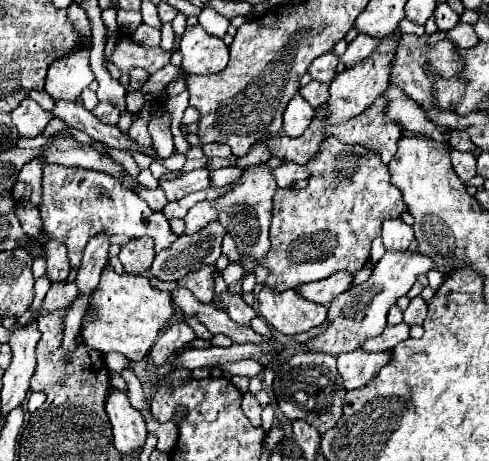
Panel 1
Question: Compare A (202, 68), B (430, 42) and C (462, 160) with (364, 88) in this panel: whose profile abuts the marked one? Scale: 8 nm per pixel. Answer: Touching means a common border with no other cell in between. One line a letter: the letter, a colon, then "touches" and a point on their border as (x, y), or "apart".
A: apart
B: touches (394, 59)
C: apart

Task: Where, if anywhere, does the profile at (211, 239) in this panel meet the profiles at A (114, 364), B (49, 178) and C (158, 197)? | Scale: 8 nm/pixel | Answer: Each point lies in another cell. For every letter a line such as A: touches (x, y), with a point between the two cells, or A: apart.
A: apart
B: touches (167, 246)
C: apart

